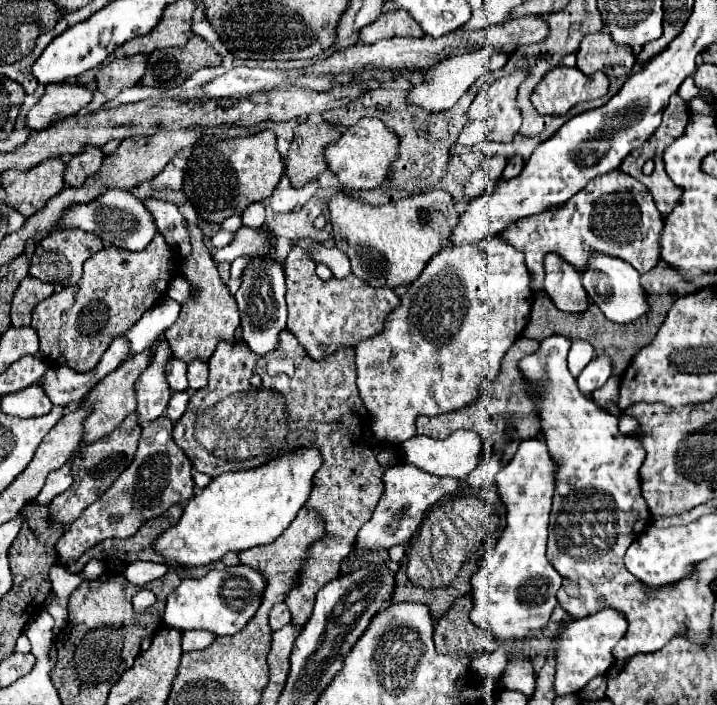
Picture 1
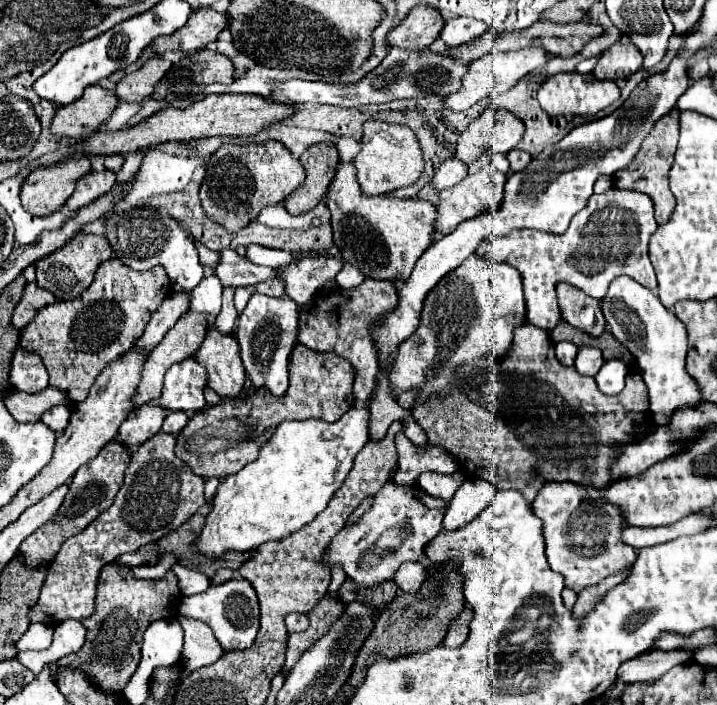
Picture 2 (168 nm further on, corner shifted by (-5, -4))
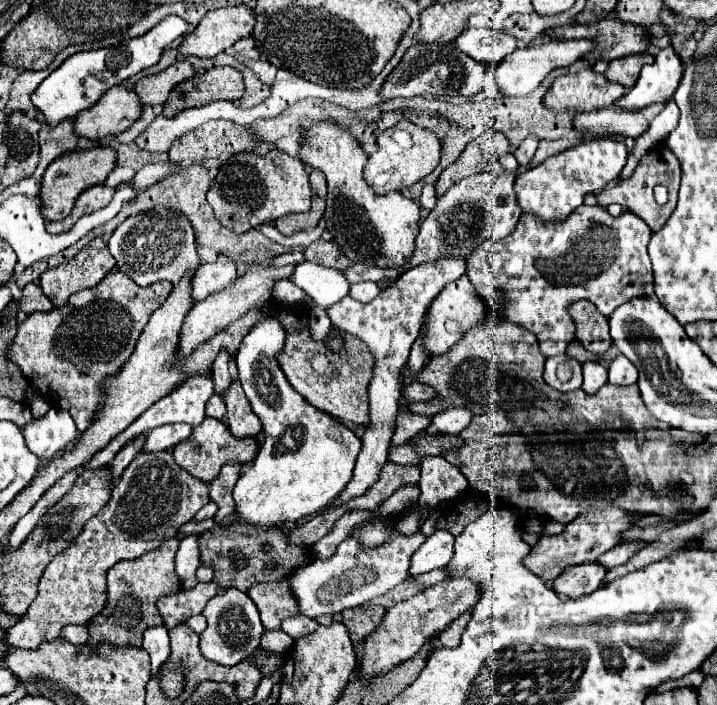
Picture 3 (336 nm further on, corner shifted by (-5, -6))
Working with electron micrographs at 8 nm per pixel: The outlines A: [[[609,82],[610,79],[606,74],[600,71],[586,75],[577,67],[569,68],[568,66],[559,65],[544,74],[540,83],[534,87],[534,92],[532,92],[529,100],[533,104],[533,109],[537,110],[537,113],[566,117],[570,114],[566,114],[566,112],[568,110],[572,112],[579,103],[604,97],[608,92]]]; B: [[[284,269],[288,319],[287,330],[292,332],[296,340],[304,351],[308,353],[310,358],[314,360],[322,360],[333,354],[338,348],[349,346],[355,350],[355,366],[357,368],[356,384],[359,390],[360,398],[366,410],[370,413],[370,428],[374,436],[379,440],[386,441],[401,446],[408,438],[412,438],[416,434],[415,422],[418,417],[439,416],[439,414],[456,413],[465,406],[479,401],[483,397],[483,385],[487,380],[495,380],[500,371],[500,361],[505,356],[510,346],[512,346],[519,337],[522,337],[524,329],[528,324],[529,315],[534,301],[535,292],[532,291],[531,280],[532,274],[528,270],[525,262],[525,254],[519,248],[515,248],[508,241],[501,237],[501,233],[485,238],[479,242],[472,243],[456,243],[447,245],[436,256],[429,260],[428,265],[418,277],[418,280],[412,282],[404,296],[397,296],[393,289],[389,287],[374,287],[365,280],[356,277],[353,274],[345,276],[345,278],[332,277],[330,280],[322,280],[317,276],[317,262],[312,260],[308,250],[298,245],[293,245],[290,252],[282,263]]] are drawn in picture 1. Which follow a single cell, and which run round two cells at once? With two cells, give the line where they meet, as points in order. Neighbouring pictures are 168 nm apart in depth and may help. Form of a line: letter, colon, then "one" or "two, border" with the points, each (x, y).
A: one
B: two, border (400, 298), (399, 303), (384, 319), (381, 329), (371, 337), (362, 339), (354, 348)

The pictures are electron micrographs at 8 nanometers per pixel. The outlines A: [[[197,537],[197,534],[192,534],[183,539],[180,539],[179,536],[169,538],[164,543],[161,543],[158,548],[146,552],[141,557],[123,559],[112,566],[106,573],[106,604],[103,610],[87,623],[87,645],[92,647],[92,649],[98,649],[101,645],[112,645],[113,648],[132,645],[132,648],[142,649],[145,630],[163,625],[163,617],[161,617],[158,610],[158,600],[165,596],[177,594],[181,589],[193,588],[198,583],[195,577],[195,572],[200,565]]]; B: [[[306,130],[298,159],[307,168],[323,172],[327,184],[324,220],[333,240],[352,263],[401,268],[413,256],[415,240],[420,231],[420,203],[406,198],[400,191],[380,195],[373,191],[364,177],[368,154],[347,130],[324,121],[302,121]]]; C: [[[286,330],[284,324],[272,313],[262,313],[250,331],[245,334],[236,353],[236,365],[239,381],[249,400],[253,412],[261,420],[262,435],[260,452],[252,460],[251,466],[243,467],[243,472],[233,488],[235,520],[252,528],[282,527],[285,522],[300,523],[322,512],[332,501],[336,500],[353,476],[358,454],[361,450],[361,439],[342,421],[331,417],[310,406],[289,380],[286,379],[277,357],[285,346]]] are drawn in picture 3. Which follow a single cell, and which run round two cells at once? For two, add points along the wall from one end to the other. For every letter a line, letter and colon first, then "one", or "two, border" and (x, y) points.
A: two, border (180, 539), (173, 556), (173, 564), (182, 588)
B: one
C: one

